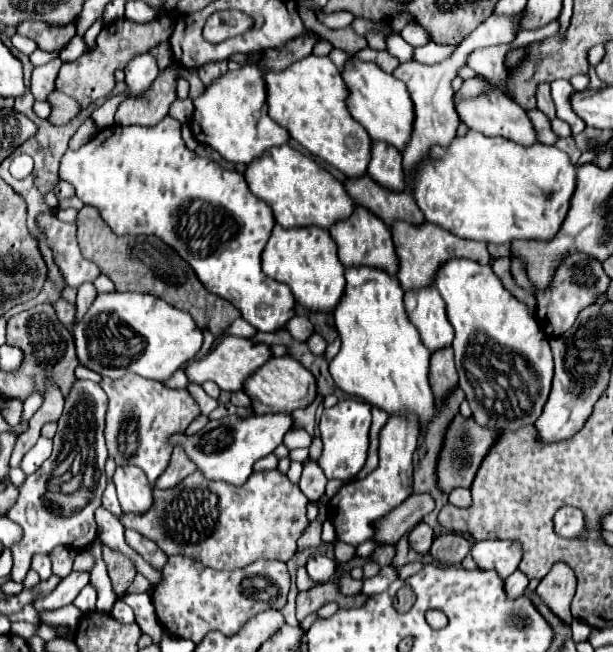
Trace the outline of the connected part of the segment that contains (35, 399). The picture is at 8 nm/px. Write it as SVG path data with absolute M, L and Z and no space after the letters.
M31 394L31 396L25 400L25 404L23 404L23 416L21 416L21 422L29 422L31 416L39 410L39 406L41 406L39 394Z

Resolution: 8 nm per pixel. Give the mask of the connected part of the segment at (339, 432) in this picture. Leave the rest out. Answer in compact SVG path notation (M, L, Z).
M343 398L337 402L337 406L323 410L323 416L319 422L323 456L319 460L319 466L323 468L329 480L337 478L341 482L349 482L357 476L357 472L363 468L367 458L369 428L371 428L371 406L367 402L361 402L355 398Z

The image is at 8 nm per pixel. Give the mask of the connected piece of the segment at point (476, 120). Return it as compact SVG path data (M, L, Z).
M493 90L489 94L479 94L479 96L473 96L473 98L459 98L459 96L453 96L453 106L455 106L455 112L459 116L459 120L469 128L469 130L477 130L485 136L503 136L503 138L509 138L513 142L519 142L523 146L531 146L535 144L535 130L525 114L525 110L511 98L507 98L503 92L499 90Z

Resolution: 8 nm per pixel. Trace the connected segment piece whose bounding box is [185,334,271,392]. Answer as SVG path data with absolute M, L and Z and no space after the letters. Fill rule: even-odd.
M225 334L221 338L221 342L215 346L215 350L209 352L205 358L189 364L185 368L185 374L187 374L191 384L203 384L207 380L213 380L221 390L235 392L235 390L241 390L245 378L249 374L253 374L259 366L263 366L269 358L271 358L271 350L269 350L267 344L259 344L255 340L247 340L247 338L233 336L233 334Z

